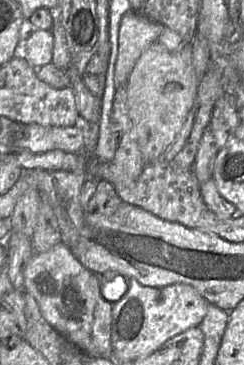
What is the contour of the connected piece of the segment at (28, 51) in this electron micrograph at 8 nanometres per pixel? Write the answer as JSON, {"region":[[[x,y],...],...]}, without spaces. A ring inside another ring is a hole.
{"region":[[[33,29],[27,38],[22,41],[17,48],[17,56],[21,56],[32,67],[40,68],[51,63],[53,54],[53,34],[50,31]]]}

